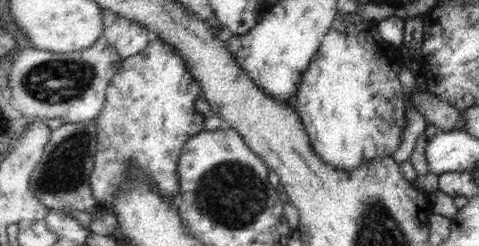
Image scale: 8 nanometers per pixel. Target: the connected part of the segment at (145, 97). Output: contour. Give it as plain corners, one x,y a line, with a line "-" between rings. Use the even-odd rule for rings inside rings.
161,38
150,41
139,55
123,60
120,70
112,76
106,88
104,108
94,120
98,134
90,188
97,200
98,208
111,212
112,200
116,198
120,184
124,184
128,166
139,166
145,178
153,182
154,190
162,192
162,196
167,196
174,203
178,201
180,183
176,168
182,148
192,136
204,131
205,115
198,113
194,107
194,102
198,98
205,100
198,83
192,78
191,72
187,71
186,61
180,57
175,48
171,47
171,44
166,44

